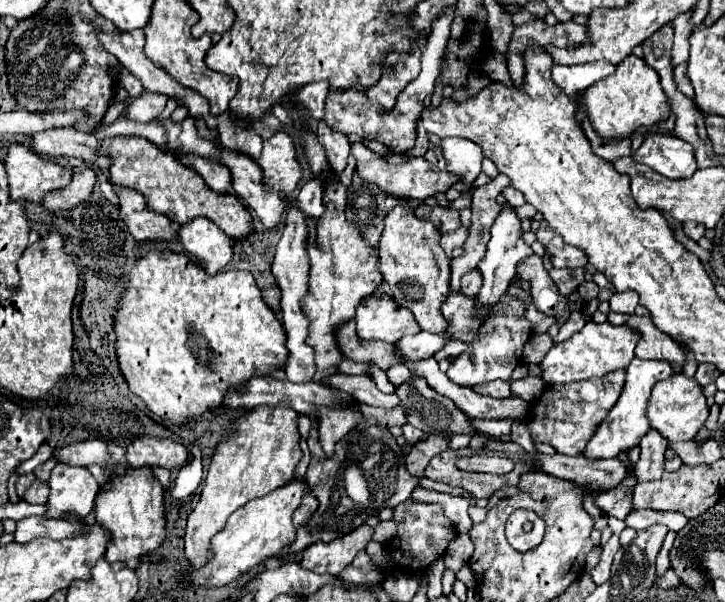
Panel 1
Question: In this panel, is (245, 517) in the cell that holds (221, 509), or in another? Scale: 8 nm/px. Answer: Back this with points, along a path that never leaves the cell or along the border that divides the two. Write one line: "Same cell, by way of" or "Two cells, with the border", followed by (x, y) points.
Two cells, with the border (211, 548), (213, 537), (226, 527), (228, 518), (235, 511), (238, 511), (238, 508), (247, 504), (250, 500), (266, 496), (266, 494), (274, 490)

